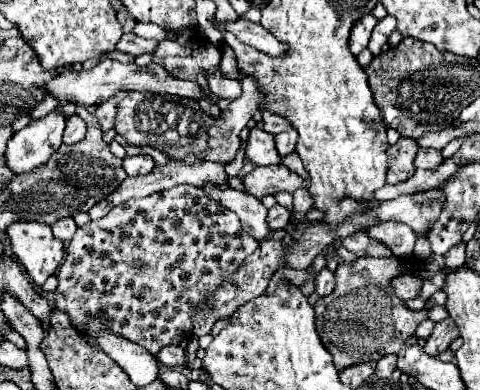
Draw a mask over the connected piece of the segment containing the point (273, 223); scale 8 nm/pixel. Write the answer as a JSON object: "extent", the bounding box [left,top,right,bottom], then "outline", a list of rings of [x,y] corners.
{"extent":[267,206,289,230],"outline":[[[273,206],[267,214],[267,226],[271,230],[283,230],[289,224],[289,210],[283,206]]]}

